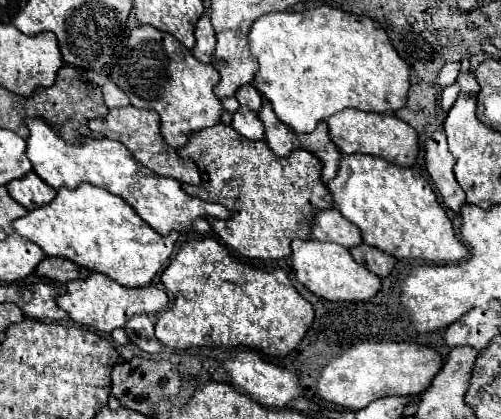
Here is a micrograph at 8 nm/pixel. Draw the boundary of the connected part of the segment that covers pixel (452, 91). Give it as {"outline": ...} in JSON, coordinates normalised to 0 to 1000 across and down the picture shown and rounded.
{"outline":[[[906,198],[906,203],[898,203],[898,208],[890,208],[886,217],[882,217],[882,246],[878,246],[878,255],[882,255],[882,265],[886,270],[894,270],[898,265],[898,255],[906,251],[906,241],[910,241],[910,232],[914,232],[914,198]]]}

